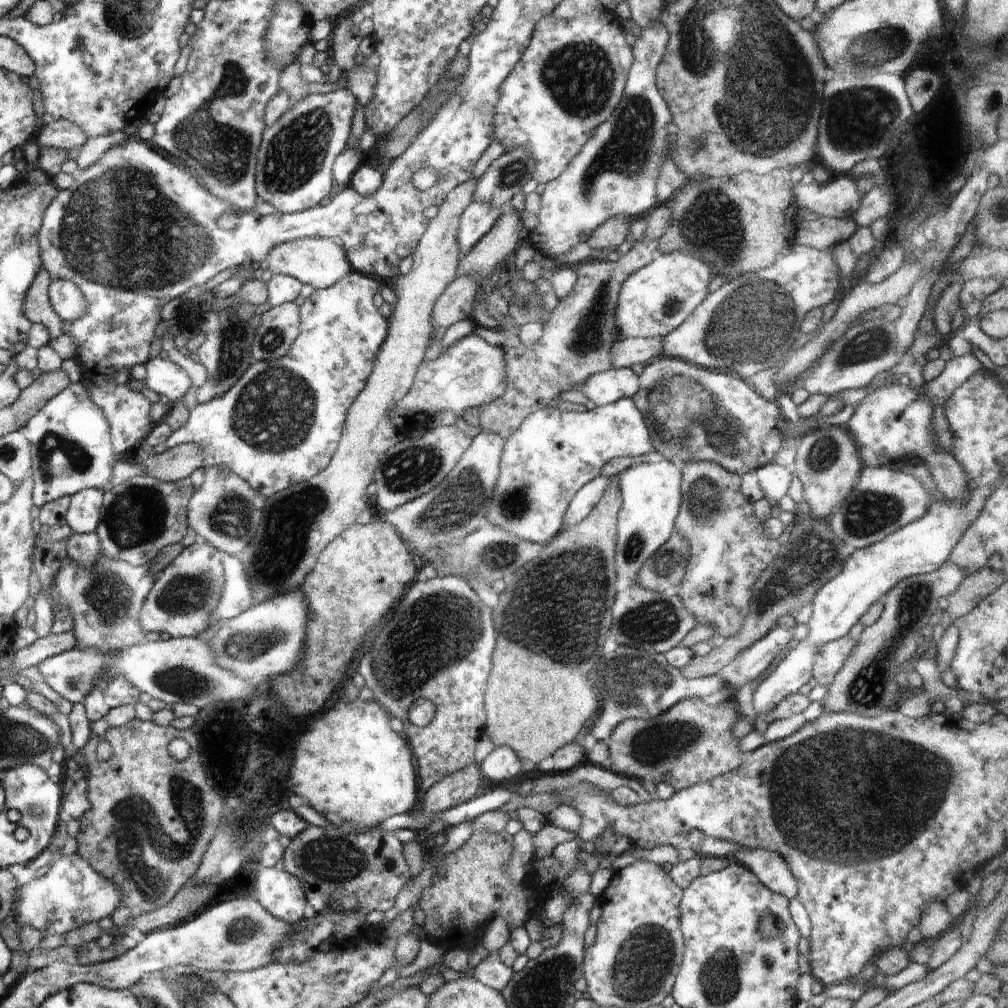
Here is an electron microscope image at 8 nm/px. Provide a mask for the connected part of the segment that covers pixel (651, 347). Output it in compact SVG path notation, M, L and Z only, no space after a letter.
M619 337L612 346L614 370L629 368L634 364L646 366L662 355L662 338Z

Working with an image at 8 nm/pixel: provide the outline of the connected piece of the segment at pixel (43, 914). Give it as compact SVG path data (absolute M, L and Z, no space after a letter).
M62 852L53 863L34 880L21 888L20 898L16 898L16 921L28 924L36 930L44 929L47 934L64 936L75 928L97 922L110 916L120 906L122 894L114 882L106 880L92 868L86 858L74 854L64 856Z

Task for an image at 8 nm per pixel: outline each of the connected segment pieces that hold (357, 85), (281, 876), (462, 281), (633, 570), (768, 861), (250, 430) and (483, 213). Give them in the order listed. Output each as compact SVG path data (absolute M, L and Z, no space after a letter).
M353 65L336 82L332 82L329 80L328 75L324 75L322 83L337 83L342 77L346 78L345 88L354 94L356 100L358 100L358 104L365 109L364 114L366 114L366 106L374 98L374 87L377 83L376 72L371 68Z
M262 868L256 874L256 896L268 913L290 924L304 918L306 895L300 880L284 869Z
M457 276L436 300L432 312L432 328L448 330L452 324L472 319L472 306L478 282L470 276Z
M641 463L616 474L622 504L618 511L616 572L630 580L636 578L648 560L672 536L682 504L682 472L676 463Z
M740 848L731 859L743 862L743 865L759 878L771 892L784 895L786 898L797 896L797 882L786 861L768 849Z
M351 269L348 274L344 274L344 276L342 276L338 282L332 284L330 288L314 289L312 294L305 298L302 305L299 306L299 333L296 340L292 343L288 356L270 360L270 362L253 361L241 374L232 388L229 388L226 392L216 396L216 398L208 400L206 403L199 404L196 408L189 411L186 424L184 424L182 428L178 428L178 430L173 430L170 433L170 436L168 436L168 440L165 442L167 448L169 449L176 445L188 444L191 442L200 444L200 448L202 448L202 467L210 468L210 466L218 466L218 468L230 469L234 474L237 474L240 478L243 478L248 482L248 486L250 486L252 490L256 490L256 492L259 492L267 499L270 499L274 494L278 494L278 492L287 489L288 486L304 482L305 480L316 476L321 470L324 470L324 468L328 466L328 463L332 456L334 456L336 450L338 450L344 422L346 422L346 417L348 416L348 410L350 410L350 406L354 404L356 396L358 396L358 394L362 392L364 386L366 386L366 381L370 374L372 374L372 369L374 368L376 355L382 344L384 344L384 340L386 340L386 335L388 334L389 321L380 314L378 308L376 308L372 302L374 296L378 293L380 294L383 284L383 282L368 278L368 276L362 275Z
M472 201L460 217L458 246L462 256L474 246L487 232L492 230L503 210L492 208L486 202Z

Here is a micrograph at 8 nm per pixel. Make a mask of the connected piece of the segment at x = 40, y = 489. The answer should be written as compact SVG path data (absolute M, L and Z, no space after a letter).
M71 382L52 400L36 412L28 422L28 438L32 438L32 478L36 478L34 491L36 507L40 510L44 504L62 496L74 496L77 492L97 488L106 491L112 478L114 446L110 430L102 409L88 396L83 384Z

